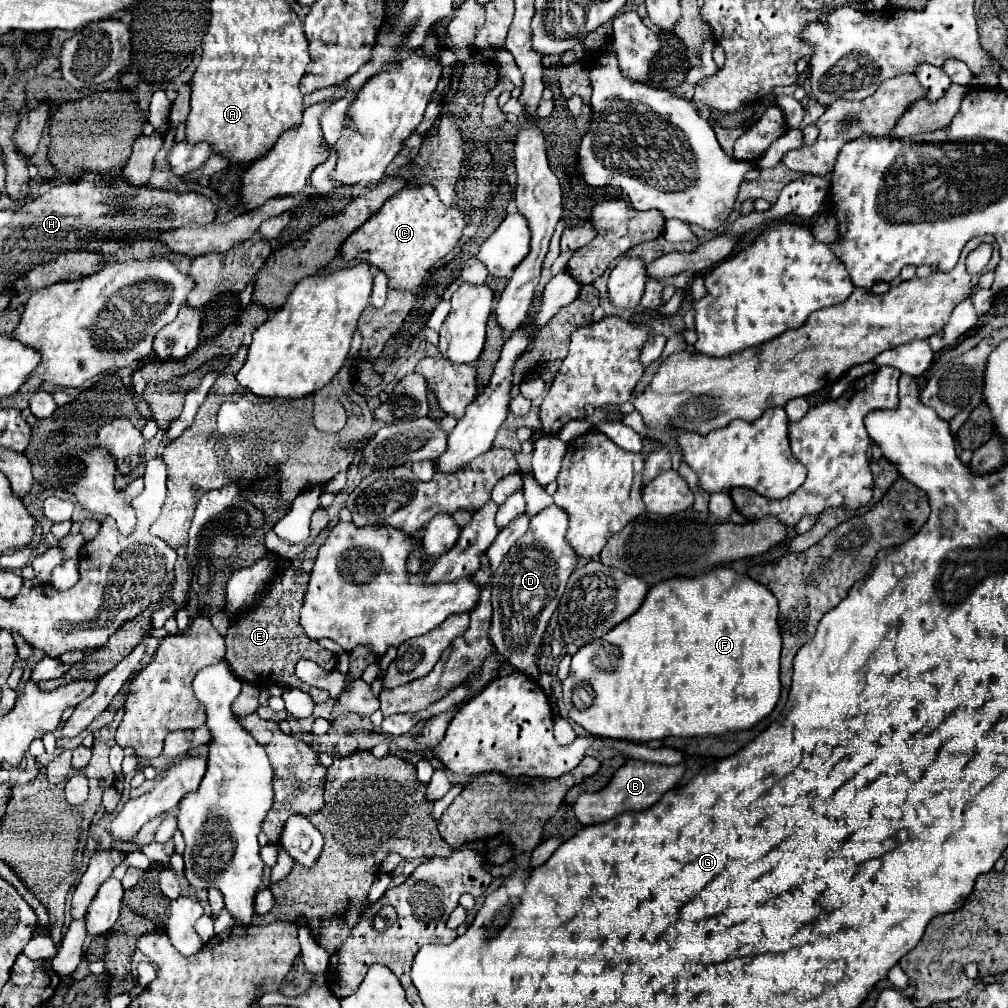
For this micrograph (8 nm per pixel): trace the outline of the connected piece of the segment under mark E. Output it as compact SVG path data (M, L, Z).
M289 566L283 574L275 576L261 602L249 612L245 612L243 616L231 620L225 638L227 644L225 660L231 666L231 670L245 682L253 682L257 686L281 684L285 688L301 688L313 698L315 704L325 704L331 700L329 692L321 688L313 688L295 676L295 664L301 658L309 658L317 662L323 670L333 670L337 666L337 656L321 648L317 640L305 636L301 628L299 610L303 606L303 598L307 590L307 578L309 578L307 574L297 574L293 566Z

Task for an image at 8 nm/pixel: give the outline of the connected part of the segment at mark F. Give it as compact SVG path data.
M715 568L707 574L695 576L695 578L667 578L657 582L649 588L641 608L629 616L629 620L623 620L617 624L617 628L609 630L601 640L587 644L581 648L571 662L571 672L563 682L563 704L567 710L567 718L577 722L581 728L585 728L593 736L603 738L617 738L617 740L631 740L631 742L647 742L647 740L663 740L667 736L723 736L729 732L741 732L763 720L771 714L779 700L781 684L779 684L779 656L781 656L781 632L777 622L779 606L773 592L769 592L767 586L757 584L745 574L737 574L731 568Z

